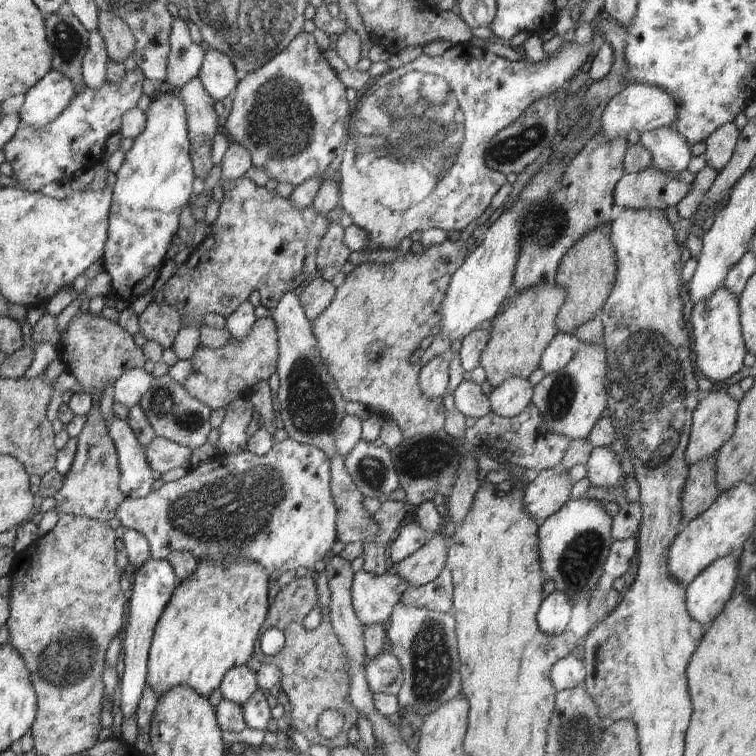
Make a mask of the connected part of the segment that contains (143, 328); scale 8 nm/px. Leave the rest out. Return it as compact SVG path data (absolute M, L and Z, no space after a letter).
M154 300L139 315L139 330L148 341L157 342L163 349L172 348L181 322L176 308Z

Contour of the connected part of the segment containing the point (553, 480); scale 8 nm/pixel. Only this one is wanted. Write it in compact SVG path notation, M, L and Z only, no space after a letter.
M562 466L527 477L524 510L537 522L556 514L571 499L572 480Z

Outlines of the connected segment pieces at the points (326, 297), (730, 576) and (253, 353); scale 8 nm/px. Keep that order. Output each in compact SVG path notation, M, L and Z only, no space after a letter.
M322 276L314 278L299 295L300 304L310 322L330 306L334 297L335 286L331 281L324 280Z
M738 554L717 558L686 586L688 614L702 626L724 610L738 576Z
M272 317L255 320L250 332L238 341L231 338L228 343L217 349L204 347L202 344L194 351L192 371L183 384L186 392L197 398L211 410L225 408L238 396L250 398L255 386L260 381L266 382L277 371L279 355L277 326Z

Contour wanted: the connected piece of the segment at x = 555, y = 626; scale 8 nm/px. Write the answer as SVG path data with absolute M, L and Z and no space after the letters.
M556 589L543 598L538 611L538 626L546 634L559 635L566 631L570 622L572 602L563 592Z

